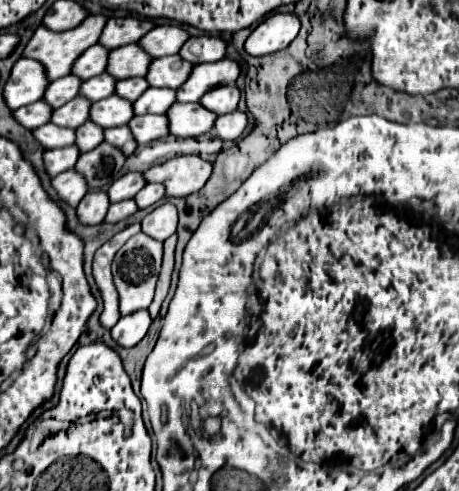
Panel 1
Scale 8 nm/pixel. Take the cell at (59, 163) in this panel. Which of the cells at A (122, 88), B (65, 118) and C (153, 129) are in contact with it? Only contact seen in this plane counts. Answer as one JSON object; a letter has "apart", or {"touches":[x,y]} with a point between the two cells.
{"A":"apart","B":"apart","C":"apart"}

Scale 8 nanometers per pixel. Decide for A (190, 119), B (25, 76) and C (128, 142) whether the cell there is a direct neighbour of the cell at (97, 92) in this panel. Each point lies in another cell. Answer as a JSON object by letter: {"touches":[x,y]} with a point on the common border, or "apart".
{"A":"apart","B":"apart","C":"apart"}

